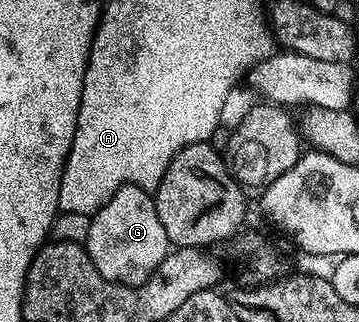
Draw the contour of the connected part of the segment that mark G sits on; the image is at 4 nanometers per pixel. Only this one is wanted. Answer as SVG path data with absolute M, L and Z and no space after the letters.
M136 185L120 186L101 209L91 214L86 248L94 267L103 277L111 281L121 281L124 285L141 285L170 251L170 242L166 230L162 228L162 219L158 219L153 194Z

